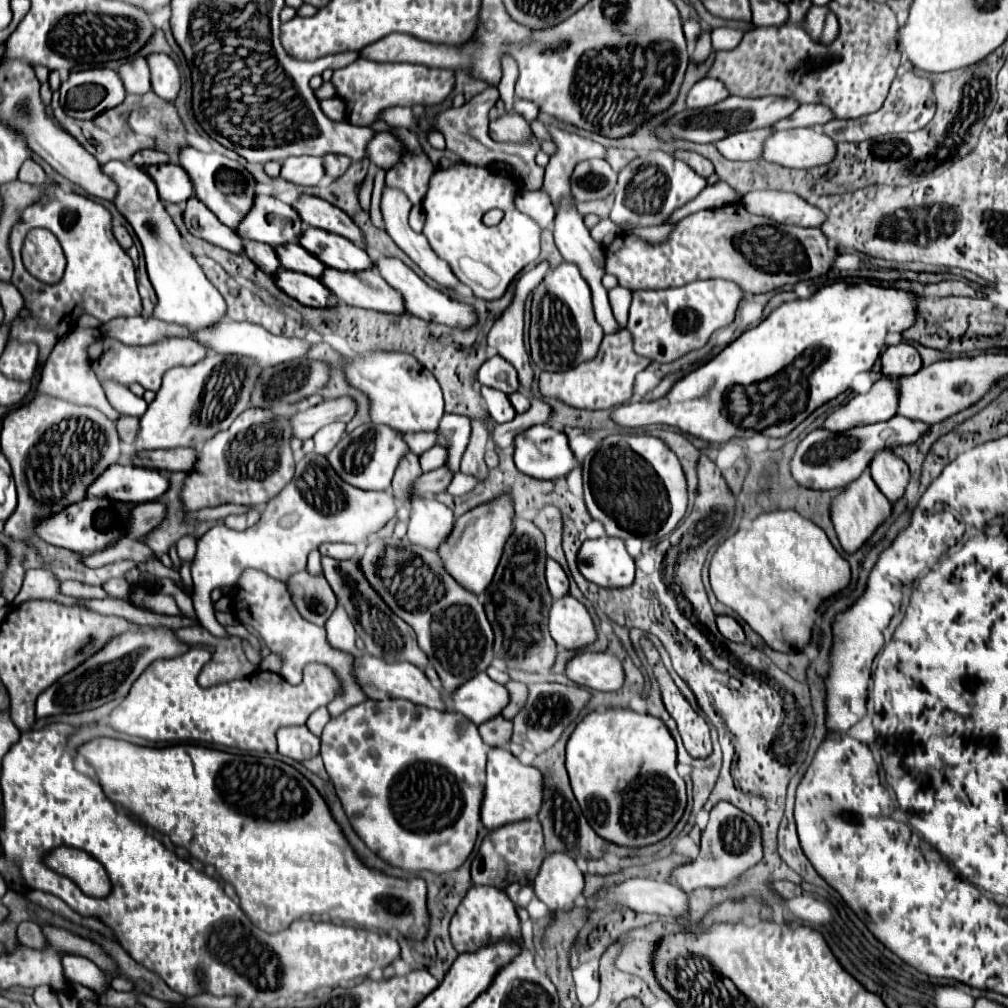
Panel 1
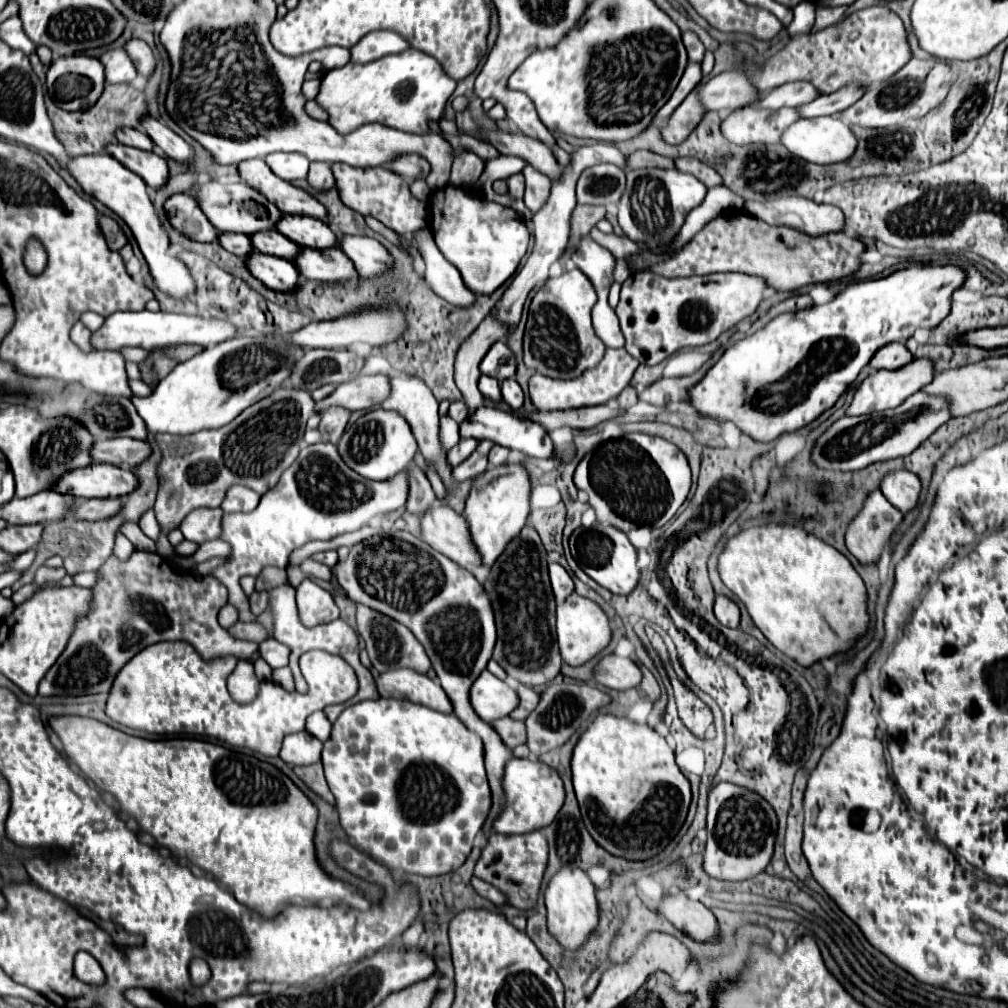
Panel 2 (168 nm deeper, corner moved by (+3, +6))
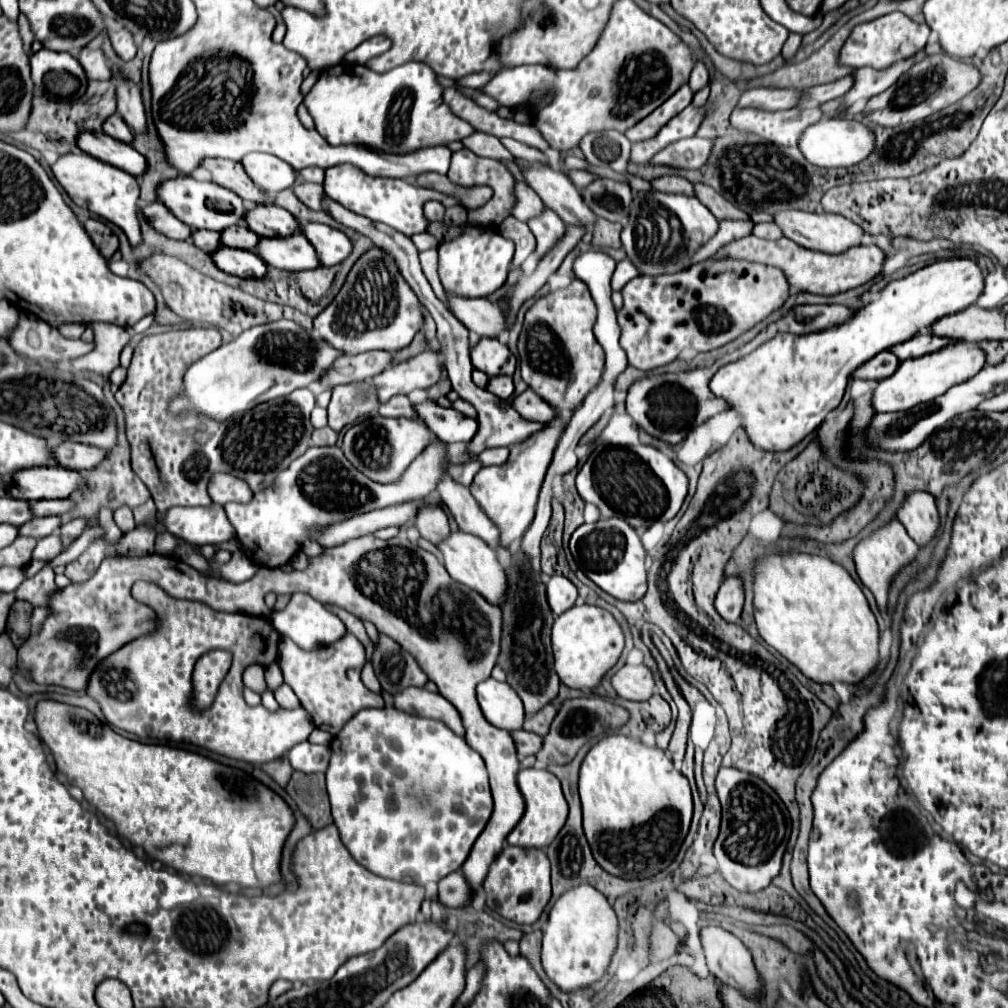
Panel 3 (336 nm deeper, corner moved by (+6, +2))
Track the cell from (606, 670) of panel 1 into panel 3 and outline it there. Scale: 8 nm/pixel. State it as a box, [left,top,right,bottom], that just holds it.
[613,665,655,701]

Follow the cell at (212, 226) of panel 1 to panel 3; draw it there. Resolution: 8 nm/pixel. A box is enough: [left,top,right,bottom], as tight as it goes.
[141,201,191,239]

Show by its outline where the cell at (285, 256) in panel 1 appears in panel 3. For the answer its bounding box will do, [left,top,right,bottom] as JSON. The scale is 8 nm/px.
[221,223,259,251]

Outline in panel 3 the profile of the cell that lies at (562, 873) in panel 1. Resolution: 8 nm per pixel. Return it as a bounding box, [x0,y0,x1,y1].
[541,885,619,993]

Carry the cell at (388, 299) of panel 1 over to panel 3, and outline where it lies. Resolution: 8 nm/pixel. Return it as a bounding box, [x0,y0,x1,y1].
[255,233,319,271]

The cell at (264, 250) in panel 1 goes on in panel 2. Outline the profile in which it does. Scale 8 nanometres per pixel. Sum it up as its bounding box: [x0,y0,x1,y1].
[220,233,254,257]

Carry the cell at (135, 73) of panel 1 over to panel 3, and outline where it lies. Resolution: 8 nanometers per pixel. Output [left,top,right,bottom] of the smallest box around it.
[77,49,111,79]

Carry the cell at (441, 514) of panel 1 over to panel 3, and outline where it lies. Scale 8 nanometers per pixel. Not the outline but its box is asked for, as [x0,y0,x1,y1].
[437,531,507,607]

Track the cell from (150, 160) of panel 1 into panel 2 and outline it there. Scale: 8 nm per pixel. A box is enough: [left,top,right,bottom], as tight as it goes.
[116,127,154,151]

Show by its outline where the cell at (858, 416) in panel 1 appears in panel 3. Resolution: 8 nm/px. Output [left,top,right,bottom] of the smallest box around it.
[873,341,985,413]

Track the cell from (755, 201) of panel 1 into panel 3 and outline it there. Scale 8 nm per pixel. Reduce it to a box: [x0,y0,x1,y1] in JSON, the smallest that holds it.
[775,209,863,255]

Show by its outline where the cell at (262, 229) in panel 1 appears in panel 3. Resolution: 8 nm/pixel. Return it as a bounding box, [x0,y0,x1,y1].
[157,175,247,231]

